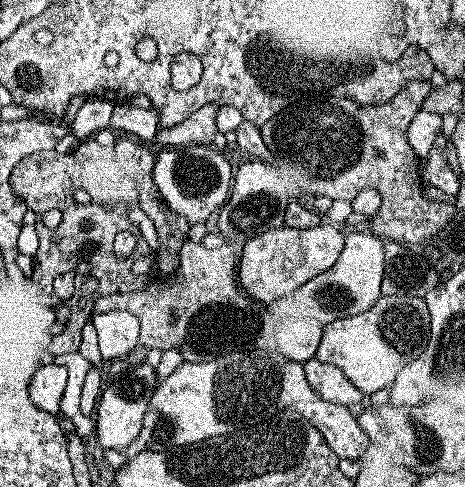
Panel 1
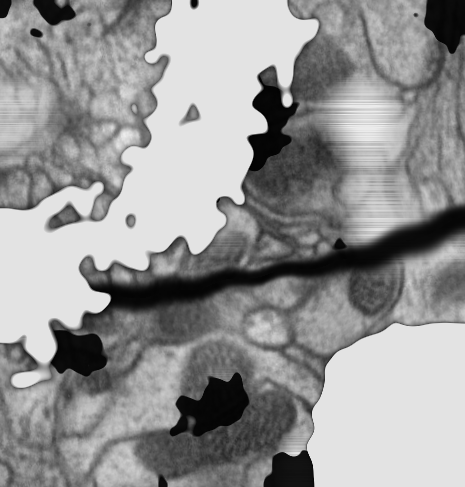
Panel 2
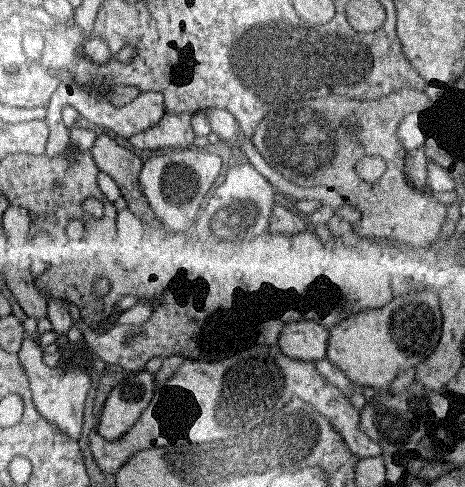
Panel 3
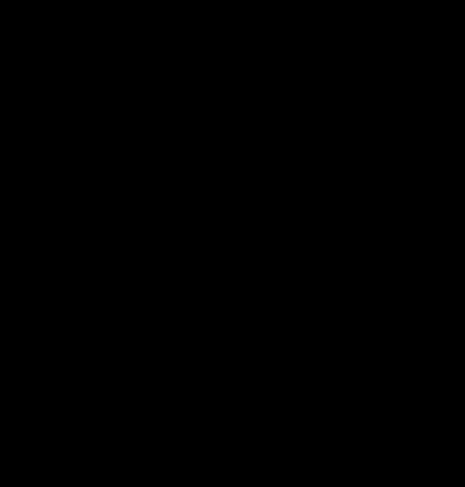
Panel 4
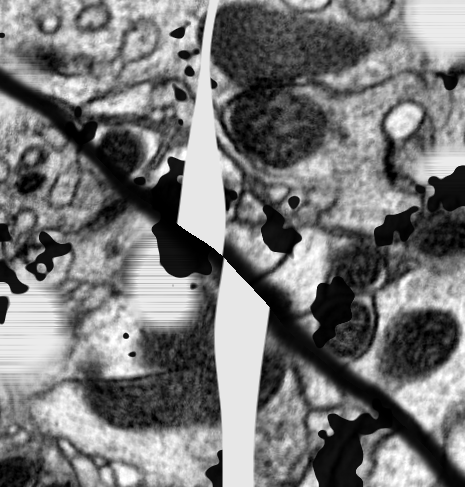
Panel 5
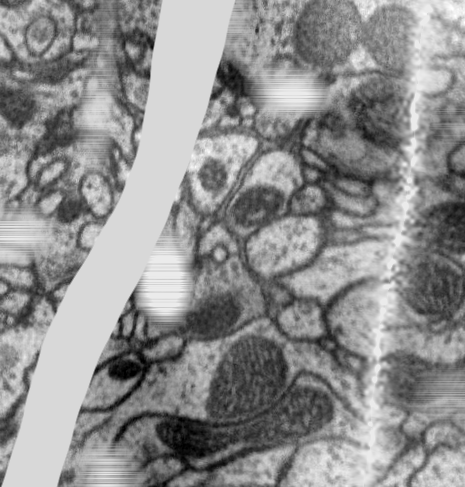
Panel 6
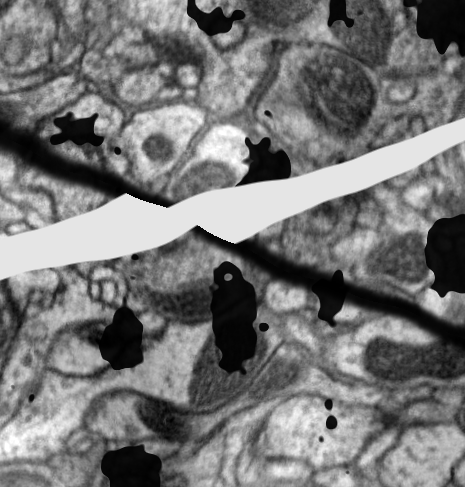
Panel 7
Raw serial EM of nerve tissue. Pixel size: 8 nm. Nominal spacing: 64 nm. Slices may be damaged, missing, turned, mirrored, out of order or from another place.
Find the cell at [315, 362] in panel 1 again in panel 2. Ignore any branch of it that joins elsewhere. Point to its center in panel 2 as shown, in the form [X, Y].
[294, 351]

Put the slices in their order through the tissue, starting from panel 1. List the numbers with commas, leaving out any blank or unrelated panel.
1, 5, 3, 2, 6, 7

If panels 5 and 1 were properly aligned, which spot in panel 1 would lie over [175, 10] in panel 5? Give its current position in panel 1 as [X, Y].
[215, 41]

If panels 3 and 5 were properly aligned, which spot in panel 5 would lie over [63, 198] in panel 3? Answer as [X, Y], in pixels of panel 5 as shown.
[26, 126]

